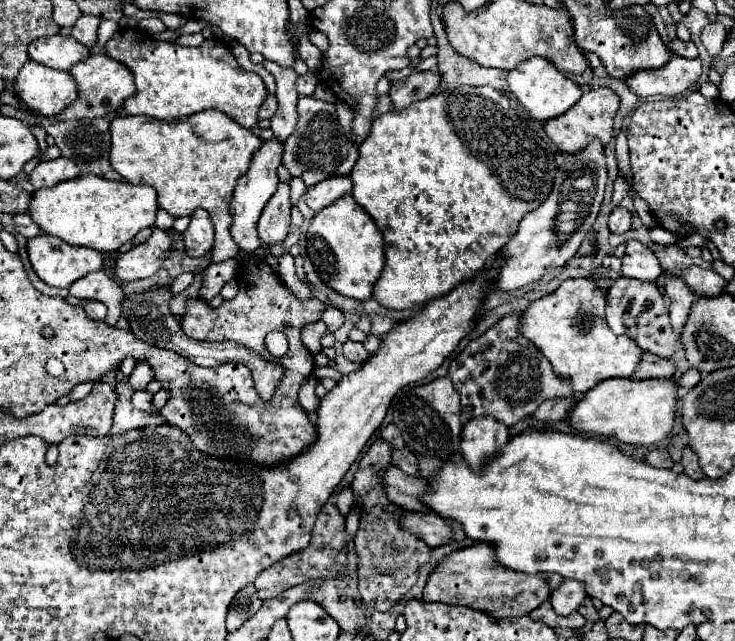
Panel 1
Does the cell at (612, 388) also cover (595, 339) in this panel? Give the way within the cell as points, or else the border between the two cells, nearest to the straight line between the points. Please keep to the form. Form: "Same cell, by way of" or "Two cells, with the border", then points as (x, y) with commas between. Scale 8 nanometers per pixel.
Two cells, with the border (581, 396), (587, 393), (587, 391), (593, 390), (593, 387), (596, 387), (599, 383), (605, 382), (607, 379), (630, 378)

